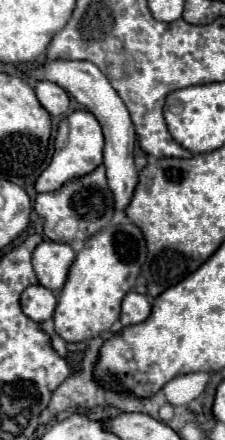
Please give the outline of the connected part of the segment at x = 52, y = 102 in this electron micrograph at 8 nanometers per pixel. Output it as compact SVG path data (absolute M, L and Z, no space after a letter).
M40 82L36 84L36 96L40 100L40 104L52 114L52 116L64 116L68 112L68 106L70 106L70 98L68 94L58 86L58 84L52 84L52 82Z

